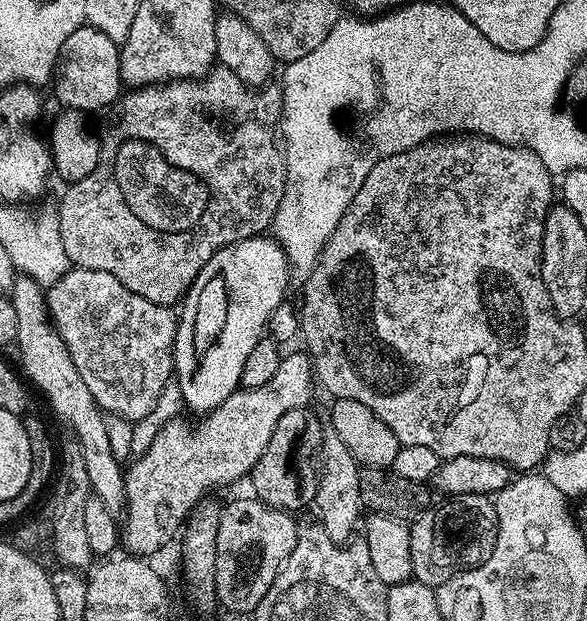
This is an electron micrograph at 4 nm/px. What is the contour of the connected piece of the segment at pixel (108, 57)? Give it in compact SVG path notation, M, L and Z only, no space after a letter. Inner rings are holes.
M86 24L70 34L69 39L65 40L62 45L62 52L59 54L57 69L53 87L55 86L55 94L62 107L71 110L82 110L84 113L92 113L91 110L99 110L101 108L108 109L118 101L122 95L123 85L120 76L120 47L118 43L110 40L109 36Z

